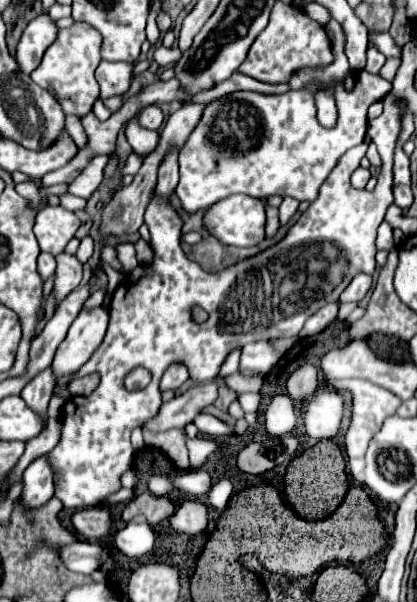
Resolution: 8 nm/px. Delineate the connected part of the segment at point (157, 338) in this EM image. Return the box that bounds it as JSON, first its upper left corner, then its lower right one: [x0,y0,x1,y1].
[47,94,401,508]

